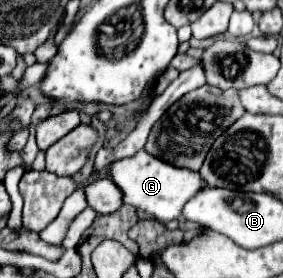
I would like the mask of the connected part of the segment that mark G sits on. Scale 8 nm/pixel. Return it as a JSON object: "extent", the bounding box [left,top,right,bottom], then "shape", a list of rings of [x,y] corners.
{"extent":[110,151,206,223],"shape":[[[138,151],[134,157],[126,157],[112,163],[110,177],[124,191],[124,203],[144,211],[148,217],[154,217],[162,223],[178,219],[182,215],[186,201],[192,199],[196,191],[206,187],[200,173],[184,167],[174,167],[172,163],[162,161],[146,151]]]}

